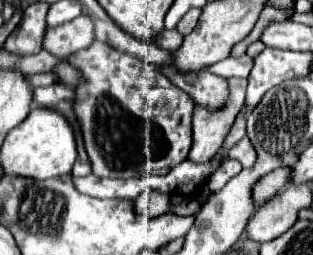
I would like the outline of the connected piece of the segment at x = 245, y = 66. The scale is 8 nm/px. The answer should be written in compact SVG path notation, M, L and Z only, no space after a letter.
M243 55L243 57L227 57L215 63L213 67L205 67L205 69L221 77L247 77L251 73L251 67L253 67L253 59L249 55Z

